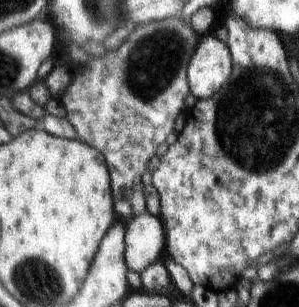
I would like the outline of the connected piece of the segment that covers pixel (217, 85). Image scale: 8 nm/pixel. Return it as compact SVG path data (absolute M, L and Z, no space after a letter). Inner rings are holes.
M214 32L200 36L187 68L187 82L190 92L200 100L212 98L215 92L225 85L231 72L232 58L227 44L220 41Z

